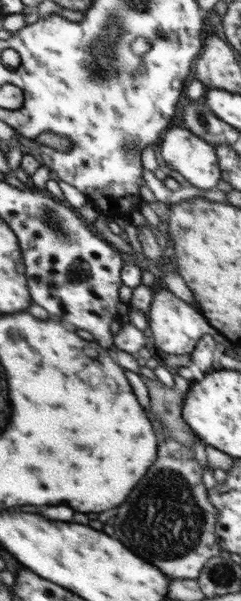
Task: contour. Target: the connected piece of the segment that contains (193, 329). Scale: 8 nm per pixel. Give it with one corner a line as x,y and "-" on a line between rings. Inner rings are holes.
161,286
161,289
153,293
152,301
150,302
148,311
146,313
146,320
148,327
146,330
148,334
154,339
156,349
160,349
166,354
184,355
192,353
196,345
196,341
212,331
210,325
204,321
204,317
200,317
190,305
186,305
184,301
176,299
168,289

